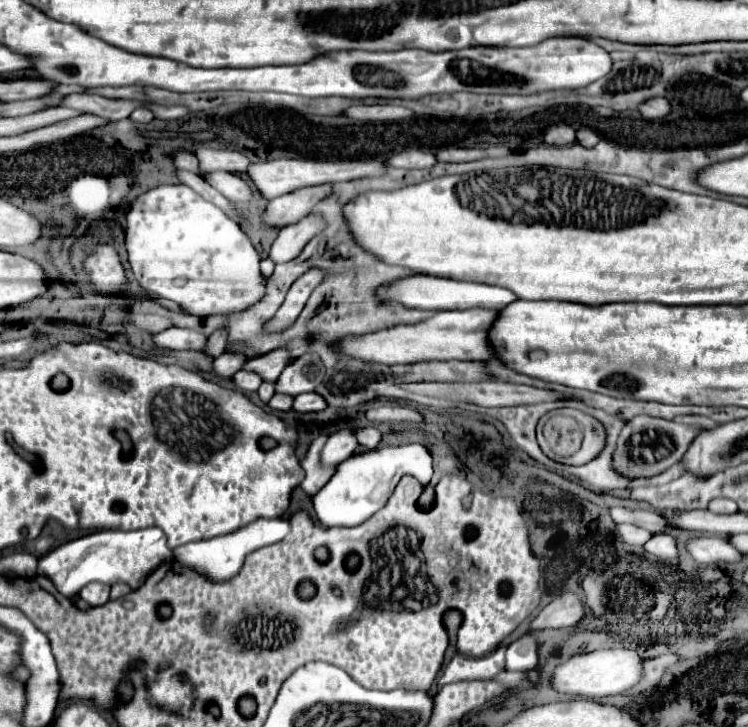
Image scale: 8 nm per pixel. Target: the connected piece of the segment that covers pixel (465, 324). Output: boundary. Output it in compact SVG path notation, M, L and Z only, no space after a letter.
M482 308L450 310L437 312L432 318L418 322L414 326L394 326L366 336L344 338L340 350L348 356L356 356L368 362L382 362L382 364L410 364L420 360L480 360L482 356L490 356L484 362L496 364L502 370L510 370L496 360L498 354L488 338L488 332L494 320L498 318L498 310L482 310Z

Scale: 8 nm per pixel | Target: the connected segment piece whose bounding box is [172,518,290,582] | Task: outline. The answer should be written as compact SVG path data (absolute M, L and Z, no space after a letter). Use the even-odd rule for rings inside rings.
M283 518L270 519L270 520L256 520L252 522L250 526L244 526L232 534L226 534L226 536L216 536L216 538L210 538L210 540L198 540L198 542L190 542L190 544L184 544L184 546L178 546L172 550L174 558L182 564L182 566L188 566L192 570L196 570L198 574L202 574L206 580L212 580L212 582L226 582L230 578L234 578L240 568L242 568L242 562L244 558L266 546L266 544L276 544L280 540L286 538L290 529L289 521Z

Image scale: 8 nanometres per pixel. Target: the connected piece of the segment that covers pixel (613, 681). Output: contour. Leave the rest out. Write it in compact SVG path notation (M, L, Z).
M612 648L612 650L594 650L588 654L572 656L568 662L556 668L552 684L558 692L564 694L584 696L584 698L604 698L630 690L642 678L644 678L644 658L632 648Z

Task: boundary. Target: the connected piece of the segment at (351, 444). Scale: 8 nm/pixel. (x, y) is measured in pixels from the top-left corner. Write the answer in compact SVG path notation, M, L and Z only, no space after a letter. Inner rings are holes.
M340 428L338 432L330 434L324 450L322 450L322 462L328 466L336 466L350 458L358 448L358 440L354 438L354 428Z

